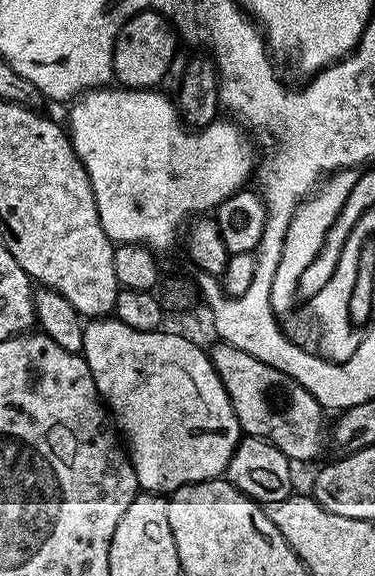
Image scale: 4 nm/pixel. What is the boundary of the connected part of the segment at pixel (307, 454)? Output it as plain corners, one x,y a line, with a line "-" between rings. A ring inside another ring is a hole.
219,340
215,347
210,347
209,357
225,392
229,396
229,404
233,408
239,429
244,435
260,438
273,448
280,450
292,463
311,462
325,446
325,426
323,430
324,406
317,401
305,388
301,388
291,378
279,374
277,368
257,360
257,356
249,356
249,352
241,352
241,348
233,348
233,344

